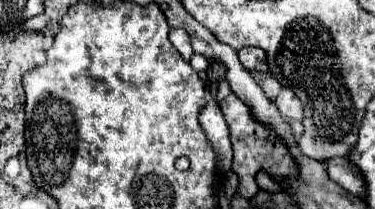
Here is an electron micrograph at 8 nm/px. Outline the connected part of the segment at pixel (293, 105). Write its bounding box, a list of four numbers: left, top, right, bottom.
[276,88,304,120]

